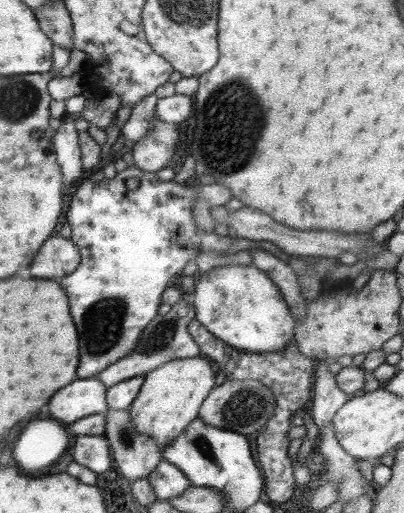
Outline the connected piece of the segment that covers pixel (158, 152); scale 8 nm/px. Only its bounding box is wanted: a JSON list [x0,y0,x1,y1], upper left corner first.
[133,116,179,173]

